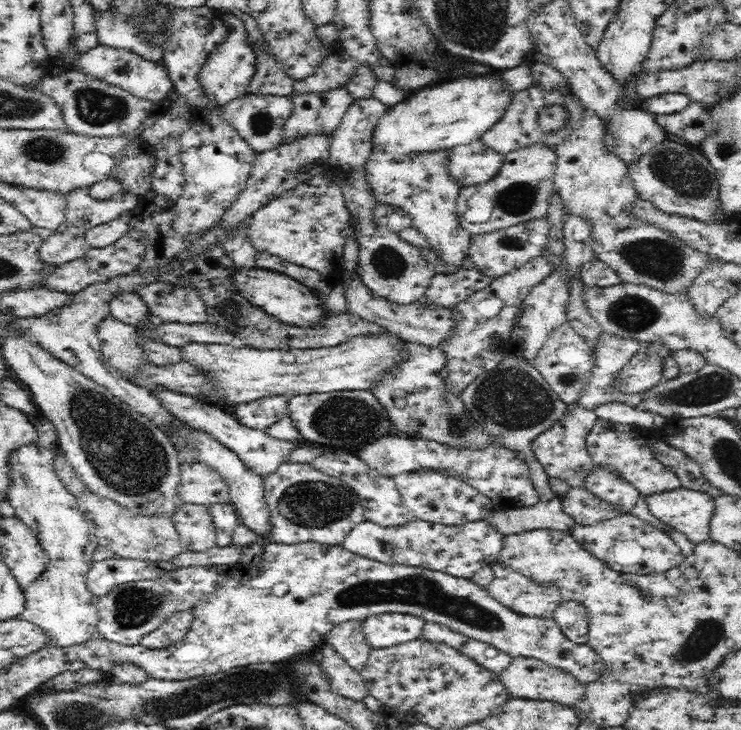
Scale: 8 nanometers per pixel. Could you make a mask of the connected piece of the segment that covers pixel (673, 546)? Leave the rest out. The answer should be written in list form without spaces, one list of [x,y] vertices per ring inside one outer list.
[[[630,512],[594,526],[574,524],[572,536],[584,550],[589,550],[618,572],[636,572],[643,575],[664,573],[677,567],[685,557],[682,548],[674,542],[668,532]]]

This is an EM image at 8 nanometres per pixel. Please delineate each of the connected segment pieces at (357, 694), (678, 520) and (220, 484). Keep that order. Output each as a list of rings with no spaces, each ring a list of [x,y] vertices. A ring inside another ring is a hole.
[[[328,646],[328,650],[319,651],[323,655],[321,662],[323,671],[329,676],[331,686],[343,696],[362,701],[368,693],[359,671],[350,665],[336,649],[332,650]]]
[[[680,487],[645,497],[654,518],[683,532],[695,544],[709,540],[713,497]]]
[[[203,463],[181,465],[181,493],[185,503],[231,504],[230,487],[218,469]]]

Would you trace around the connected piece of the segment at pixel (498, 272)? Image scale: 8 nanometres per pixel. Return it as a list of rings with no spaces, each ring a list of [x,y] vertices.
[[[542,217],[534,221],[520,222],[498,230],[470,235],[467,263],[492,278],[505,276],[522,266],[524,262],[538,256],[542,248],[547,246],[548,234],[548,222]]]

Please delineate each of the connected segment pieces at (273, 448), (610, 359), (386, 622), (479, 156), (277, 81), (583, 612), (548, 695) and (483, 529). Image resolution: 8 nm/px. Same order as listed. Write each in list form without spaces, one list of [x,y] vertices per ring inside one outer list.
[[[153,391],[162,399],[162,403],[174,411],[174,414],[178,415],[178,418],[184,421],[187,427],[193,430],[201,430],[204,434],[208,434],[216,442],[225,446],[228,450],[231,450],[238,458],[244,463],[244,466],[248,470],[252,470],[255,474],[268,476],[273,474],[285,465],[290,456],[298,450],[298,444],[293,440],[282,440],[276,438],[266,432],[266,430],[258,430],[244,426],[234,413],[224,411],[221,407],[216,405],[210,405],[201,398],[194,397],[192,395],[176,394],[175,392]]]
[[[604,333],[601,337],[600,345],[594,348],[594,354],[596,355],[596,362],[594,368],[592,368],[592,380],[590,384],[586,386],[578,404],[584,410],[595,411],[600,406],[604,406],[610,402],[622,402],[628,406],[637,407],[642,405],[645,398],[645,391],[640,392],[639,395],[632,396],[628,392],[624,392],[620,386],[617,386],[617,379],[620,376],[622,369],[630,362],[630,358],[639,349],[639,343],[637,341],[631,341],[626,338],[619,338]]]
[[[382,613],[364,619],[363,630],[374,649],[420,638],[425,620],[408,613]]]
[[[478,140],[474,142],[474,144],[456,146],[456,148],[452,150],[450,171],[452,171],[454,179],[460,181],[462,186],[482,184],[496,178],[505,161],[506,157],[503,154],[488,148],[481,140]]]
[[[265,37],[247,43],[254,53],[255,71],[246,92],[289,97],[295,90],[295,80],[280,68]]]
[[[563,600],[553,616],[570,640],[577,643],[587,642],[589,614],[584,603],[575,600]]]
[[[534,657],[511,659],[506,669],[499,673],[502,685],[511,699],[545,699],[562,705],[573,705],[585,696],[585,685],[563,669],[553,667]]]
[[[416,518],[406,526],[382,528],[369,520],[361,522],[345,536],[341,547],[348,552],[385,563],[426,566],[458,578],[469,579],[482,566],[499,556],[504,536],[498,534],[485,520],[448,526]]]

